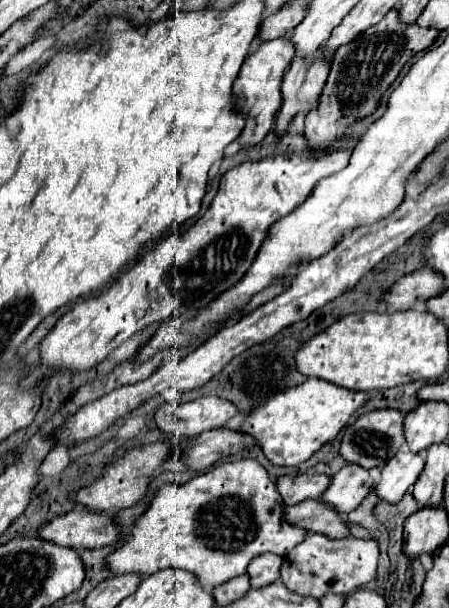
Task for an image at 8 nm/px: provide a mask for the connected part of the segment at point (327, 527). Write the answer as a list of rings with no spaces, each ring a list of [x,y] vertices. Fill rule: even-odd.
[[[304,500],[296,506],[290,506],[284,510],[284,518],[292,526],[298,526],[306,532],[324,534],[332,540],[348,536],[348,528],[340,522],[338,514],[334,514],[330,506],[322,506],[318,500]]]

